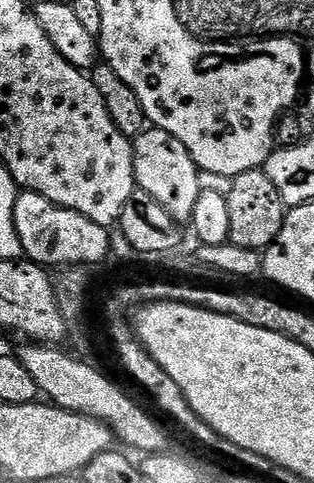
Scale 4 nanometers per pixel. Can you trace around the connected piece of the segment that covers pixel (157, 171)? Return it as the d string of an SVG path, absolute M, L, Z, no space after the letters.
M146 128L132 139L132 143L136 189L147 192L151 200L159 200L159 204L171 212L176 222L188 223L195 212L195 200L199 200L202 192L199 171L191 152L187 152L187 148L175 140L175 136L156 128Z

